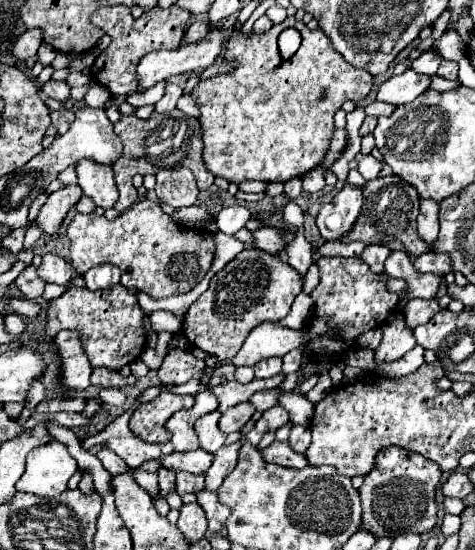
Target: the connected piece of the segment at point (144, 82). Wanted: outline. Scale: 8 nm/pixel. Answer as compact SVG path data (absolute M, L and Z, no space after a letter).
M220 30L210 32L204 40L196 44L182 44L176 50L158 50L146 54L136 68L138 90L148 90L160 80L168 80L178 74L186 74L198 68L208 68L220 54L224 36Z

